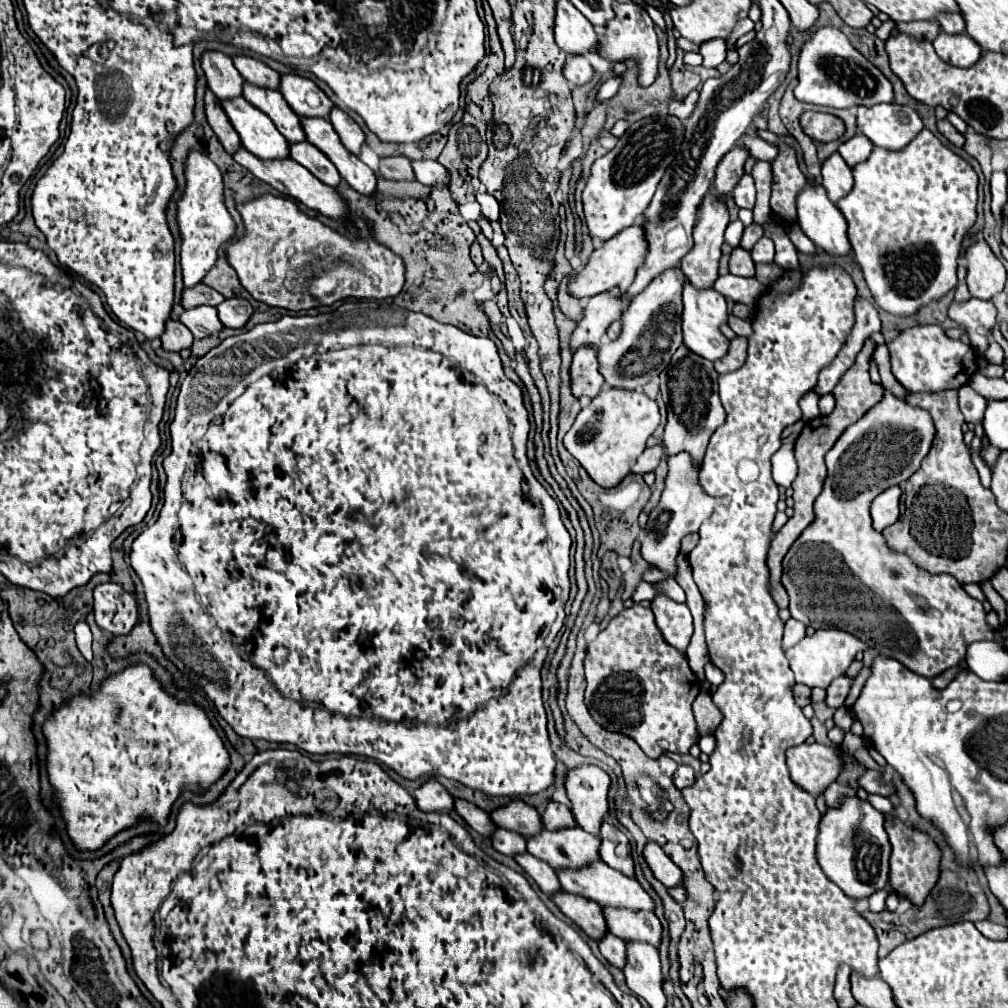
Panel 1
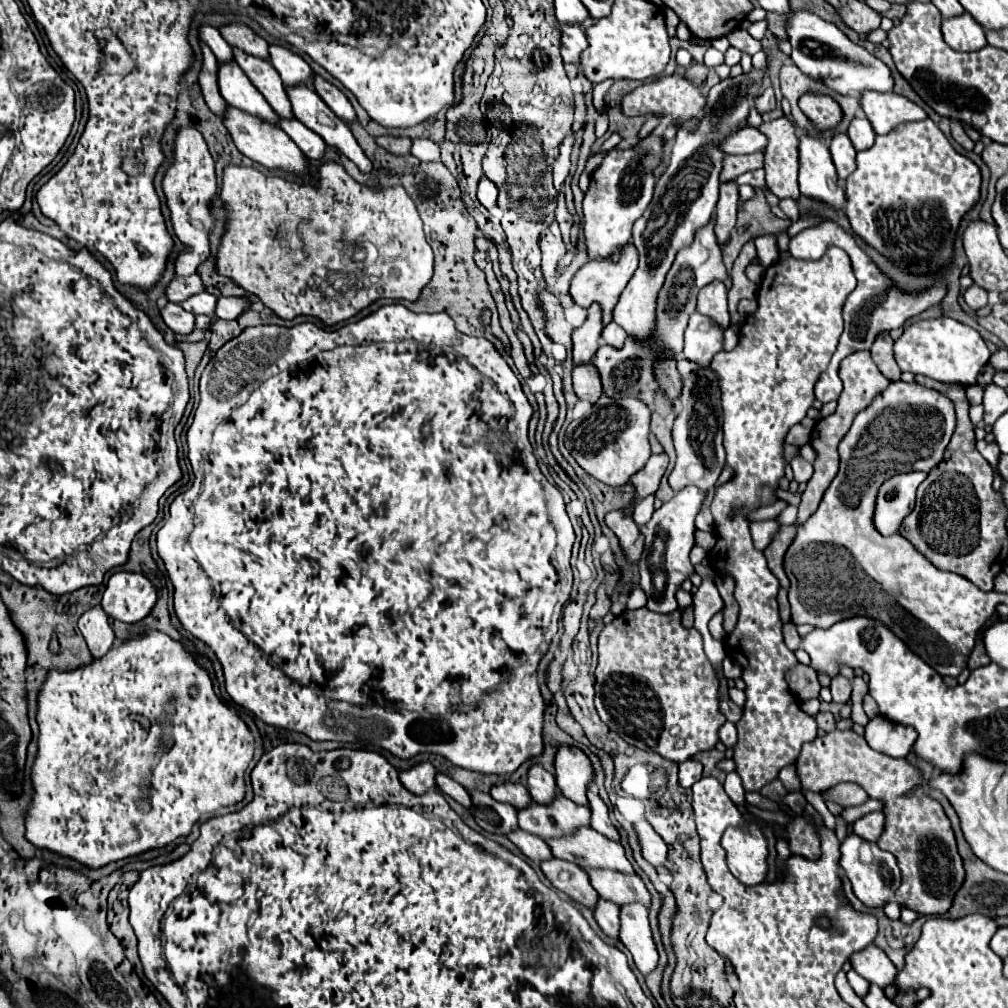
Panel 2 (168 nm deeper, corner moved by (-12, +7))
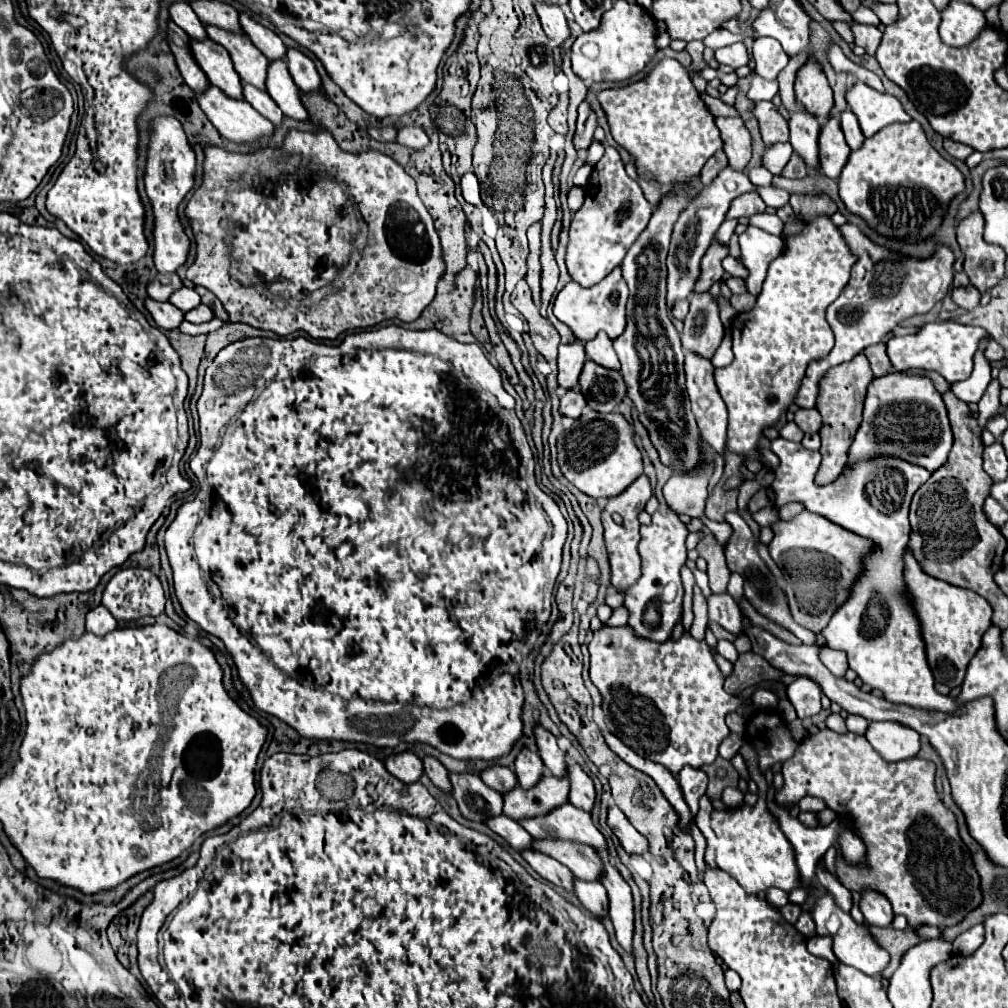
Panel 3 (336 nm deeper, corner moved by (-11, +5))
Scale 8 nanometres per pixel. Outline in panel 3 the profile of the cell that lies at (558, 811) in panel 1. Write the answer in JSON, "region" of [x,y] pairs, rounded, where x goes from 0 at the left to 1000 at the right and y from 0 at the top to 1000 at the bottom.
{"region":[[[519,743],[511,753],[511,767],[513,767],[515,779],[523,785],[539,773],[541,759],[539,759],[539,755],[533,747],[529,747],[525,743]]]}

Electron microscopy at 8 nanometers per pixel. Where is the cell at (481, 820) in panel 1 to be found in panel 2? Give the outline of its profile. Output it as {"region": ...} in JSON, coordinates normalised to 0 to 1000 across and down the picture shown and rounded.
{"region":[[[435,765],[435,769],[433,769],[433,779],[435,779],[435,783],[437,783],[438,787],[442,787],[444,791],[448,791],[448,793],[454,795],[456,799],[460,799],[460,801],[466,801],[466,799],[468,799],[464,785],[462,785],[456,777],[452,777],[446,769]]]}

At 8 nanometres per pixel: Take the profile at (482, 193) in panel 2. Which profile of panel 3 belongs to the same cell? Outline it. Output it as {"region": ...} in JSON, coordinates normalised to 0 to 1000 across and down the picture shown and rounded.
{"region":[[[467,170],[457,176],[457,188],[459,188],[459,195],[461,195],[465,201],[469,201],[469,203],[473,203],[473,205],[479,203],[475,180],[473,180],[473,176],[471,176]]]}

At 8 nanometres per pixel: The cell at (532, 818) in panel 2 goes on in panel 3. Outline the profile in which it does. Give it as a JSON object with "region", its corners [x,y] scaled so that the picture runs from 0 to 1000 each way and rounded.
{"region":[[[541,767],[541,771],[531,781],[527,781],[527,785],[519,785],[513,779],[511,785],[505,785],[499,791],[499,807],[511,814],[517,814],[547,807],[549,803],[564,797],[564,775],[551,773],[549,769]]]}

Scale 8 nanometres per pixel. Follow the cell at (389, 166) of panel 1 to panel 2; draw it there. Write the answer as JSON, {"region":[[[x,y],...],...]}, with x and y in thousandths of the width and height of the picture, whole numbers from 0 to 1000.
{"region":[[[385,134],[385,136],[373,136],[373,142],[375,142],[377,146],[381,146],[383,150],[391,152],[391,154],[401,154],[401,152],[407,152],[407,142],[409,142],[409,138]]]}

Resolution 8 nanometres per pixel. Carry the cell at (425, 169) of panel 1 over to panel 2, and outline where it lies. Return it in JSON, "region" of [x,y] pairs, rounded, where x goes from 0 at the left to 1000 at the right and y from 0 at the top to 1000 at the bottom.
{"region":[[[423,136],[409,138],[407,152],[411,156],[415,156],[417,160],[437,160],[437,146],[435,146],[435,142],[431,142],[429,138],[423,138]]]}

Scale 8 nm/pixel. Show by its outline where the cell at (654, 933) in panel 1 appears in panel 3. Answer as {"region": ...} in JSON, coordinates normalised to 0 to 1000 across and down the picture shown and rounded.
{"region":[[[555,832],[543,836],[531,834],[531,842],[541,848],[547,848],[549,852],[564,860],[572,872],[596,874],[596,868],[600,866],[600,856],[592,848],[592,844],[588,844],[586,840],[578,840],[576,836],[563,836]]]}

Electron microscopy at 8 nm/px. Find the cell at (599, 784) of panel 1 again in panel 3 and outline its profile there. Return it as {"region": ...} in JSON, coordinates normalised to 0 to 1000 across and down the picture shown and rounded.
{"region":[[[531,721],[531,731],[533,731],[533,741],[535,749],[545,763],[547,769],[559,773],[563,771],[563,755],[561,755],[561,745],[555,743],[553,733],[539,721]]]}

